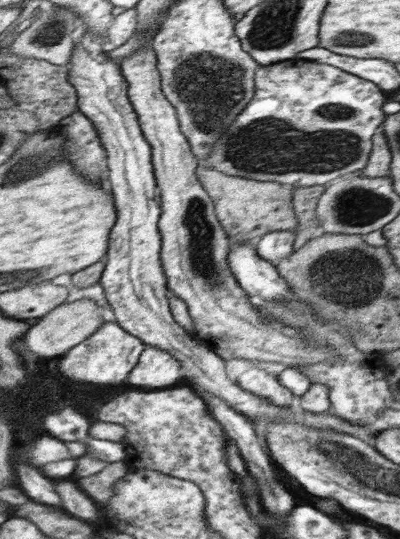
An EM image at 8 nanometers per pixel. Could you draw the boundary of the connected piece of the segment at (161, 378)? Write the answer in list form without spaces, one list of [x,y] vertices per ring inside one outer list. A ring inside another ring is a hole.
[[[159,347],[145,348],[127,382],[143,388],[165,388],[184,380],[181,361]]]

